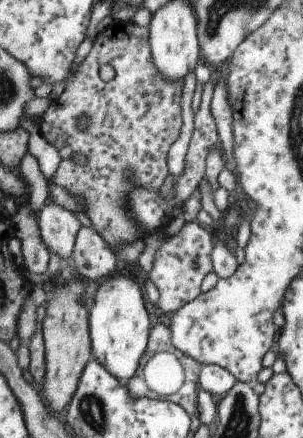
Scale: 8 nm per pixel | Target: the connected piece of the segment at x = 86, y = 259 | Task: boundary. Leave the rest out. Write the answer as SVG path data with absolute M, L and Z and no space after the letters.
M83 226L73 258L76 270L91 283L113 277L119 269L119 259L115 251L95 227L93 230Z

